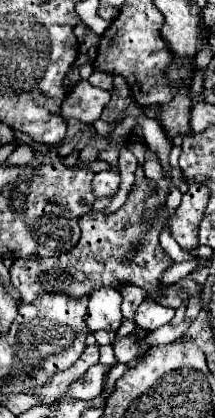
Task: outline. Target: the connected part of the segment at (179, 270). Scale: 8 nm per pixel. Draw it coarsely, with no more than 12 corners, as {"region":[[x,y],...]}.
{"region":[[173,263],[165,273],[165,283],[177,283],[191,271],[195,263]]}

